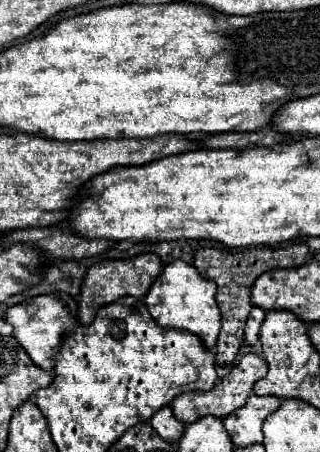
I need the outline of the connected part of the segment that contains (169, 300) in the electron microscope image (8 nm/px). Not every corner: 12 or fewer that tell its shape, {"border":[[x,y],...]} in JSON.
{"border":[[173,261],[145,305],[161,327],[211,349],[221,329],[215,281]]}

